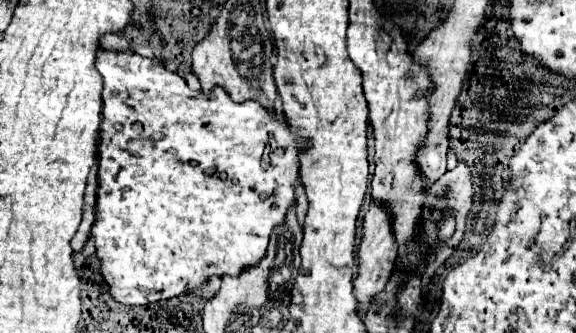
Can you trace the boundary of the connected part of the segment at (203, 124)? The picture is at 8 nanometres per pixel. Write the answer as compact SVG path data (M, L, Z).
M100 50L96 68L104 78L106 100L104 100L102 124L100 124L100 130L102 130L100 194L96 202L96 222L92 224L90 234L94 238L96 256L102 262L102 272L106 274L106 282L116 294L116 300L122 304L132 304L132 306L152 304L152 302L184 296L200 288L212 276L218 276L218 278L236 276L236 274L242 274L242 270L248 270L248 266L256 266L256 262L260 262L260 258L264 258L266 254L272 230L284 224L288 208L296 202L296 186L300 180L300 154L308 148L308 138L298 136L292 124L288 122L288 118L284 118L284 114L264 110L264 106L260 106L260 102L256 100L234 102L230 94L220 86L212 88L210 92L190 90L182 76L164 68L162 62L144 58L140 54Z

